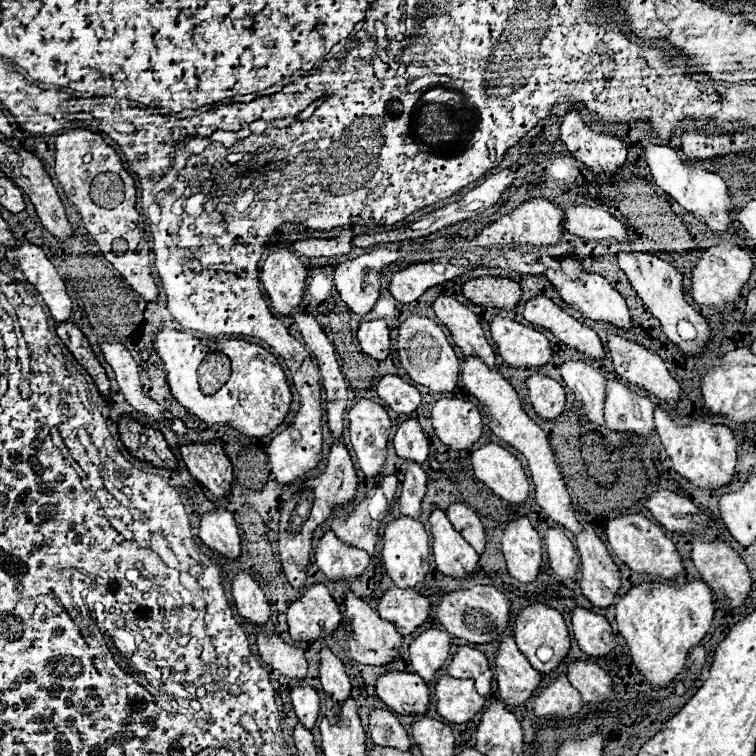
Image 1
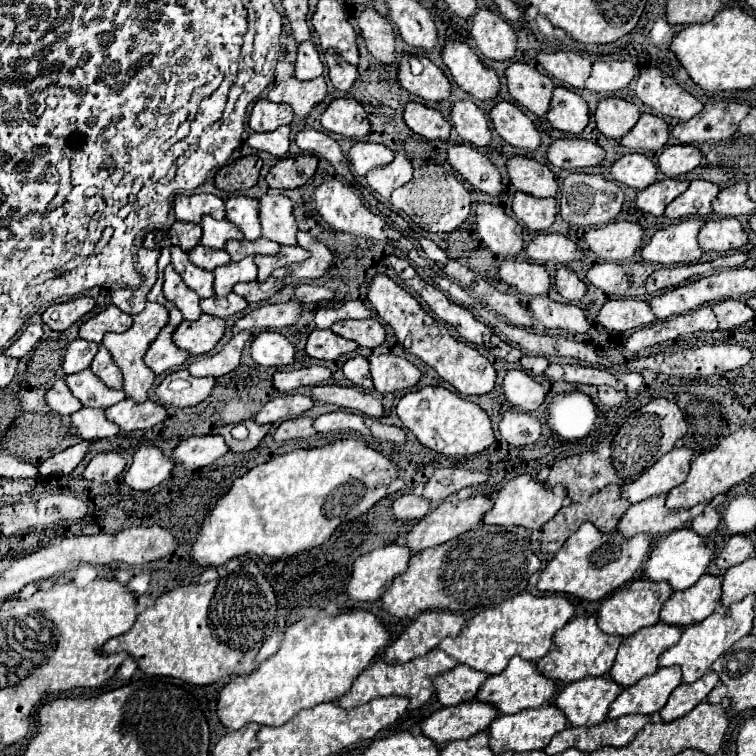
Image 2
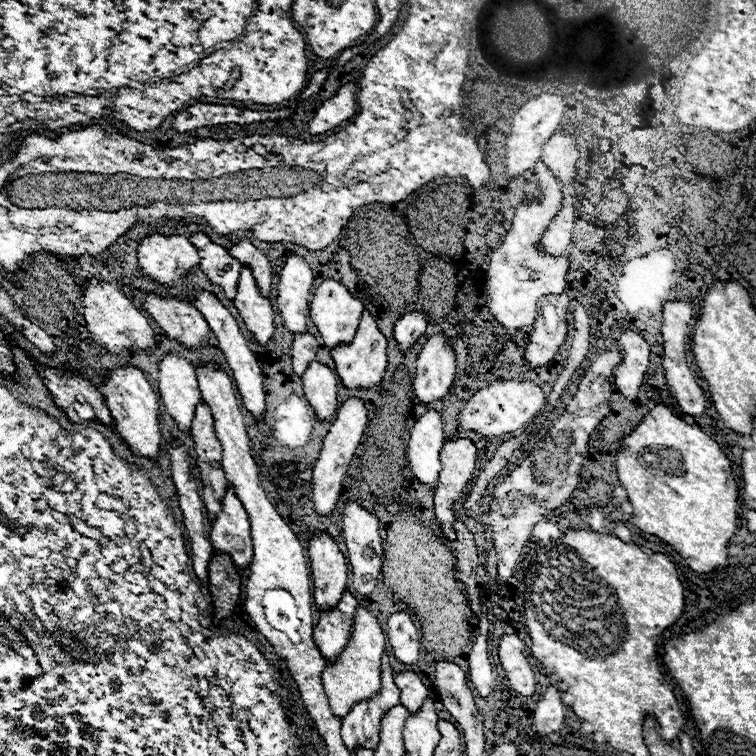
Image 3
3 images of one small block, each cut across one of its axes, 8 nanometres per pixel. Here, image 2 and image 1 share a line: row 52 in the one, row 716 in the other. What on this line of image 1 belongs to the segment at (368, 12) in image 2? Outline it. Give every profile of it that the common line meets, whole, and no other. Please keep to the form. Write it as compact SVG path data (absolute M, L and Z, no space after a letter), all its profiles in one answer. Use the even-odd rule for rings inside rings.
M376 708L370 714L370 734L374 744L378 746L388 746L388 748L400 748L404 752L410 750L412 742L410 736L406 734L404 726L396 720L392 712Z

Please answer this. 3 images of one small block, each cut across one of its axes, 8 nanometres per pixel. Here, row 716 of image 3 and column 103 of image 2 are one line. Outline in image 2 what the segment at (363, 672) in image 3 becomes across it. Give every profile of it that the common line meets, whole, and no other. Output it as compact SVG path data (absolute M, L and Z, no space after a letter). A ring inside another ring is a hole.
M148 302L146 308L144 308L144 312L140 312L140 314L134 316L134 324L132 324L130 330L126 330L122 334L112 334L110 332L102 340L102 344L110 350L114 362L120 366L120 370L124 374L124 392L128 392L128 396L134 398L134 400L138 400L138 402L148 400L148 390L156 382L156 374L144 364L144 354L150 348L152 340L156 340L160 328L164 328L166 324L168 324L168 310L162 304Z

